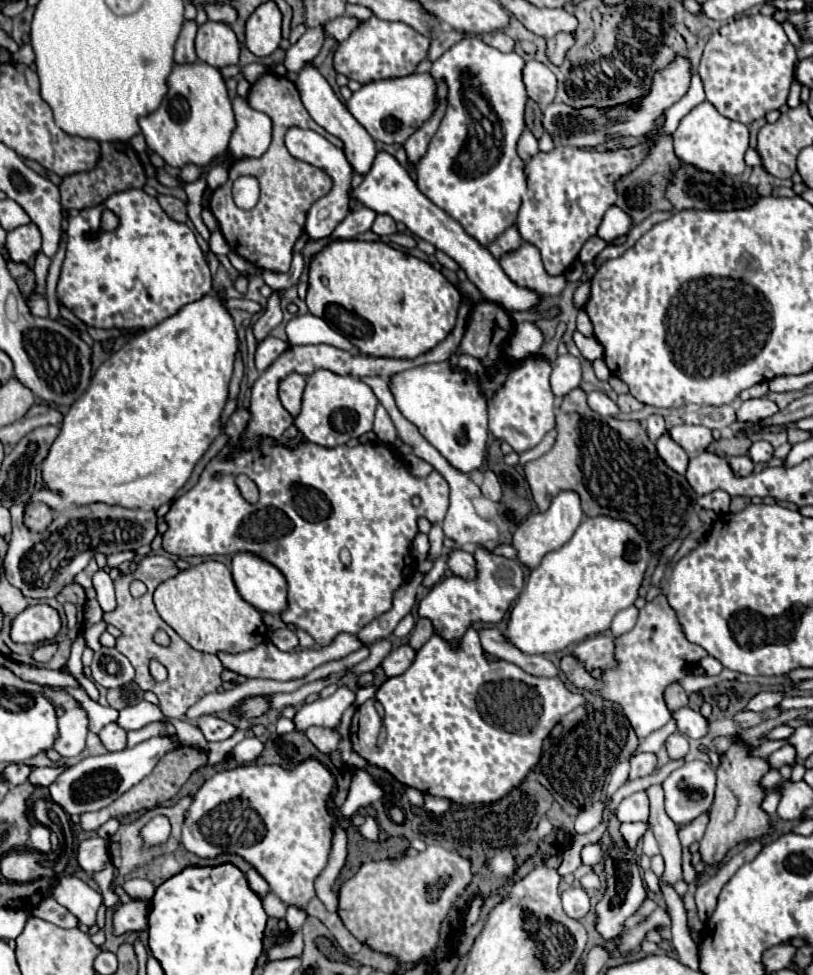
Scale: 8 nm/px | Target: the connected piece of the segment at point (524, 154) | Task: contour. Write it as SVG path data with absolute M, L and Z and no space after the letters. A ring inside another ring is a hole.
M526 130L522 136L520 136L520 140L518 140L518 154L520 154L520 158L526 162L526 160L530 160L532 156L536 156L540 150L538 150L538 140L534 138L534 134L530 132L530 130Z

